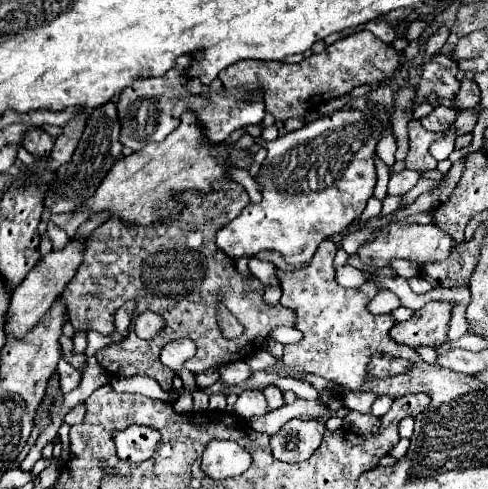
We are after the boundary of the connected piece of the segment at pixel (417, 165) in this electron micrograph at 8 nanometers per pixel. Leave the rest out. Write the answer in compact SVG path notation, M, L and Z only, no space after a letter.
M418 120L408 122L408 136L410 136L410 150L406 156L406 168L418 172L436 170L436 158L430 154L430 144L444 138L444 132L434 134L426 132Z

